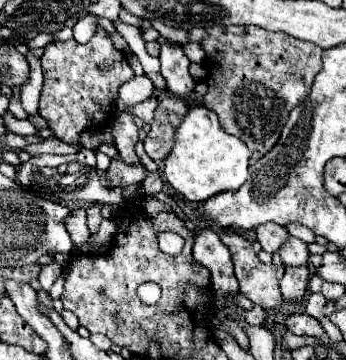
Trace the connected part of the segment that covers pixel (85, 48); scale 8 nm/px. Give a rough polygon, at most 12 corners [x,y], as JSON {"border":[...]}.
{"border":[[102,27],[48,43],[38,115],[68,145],[134,77]]}

